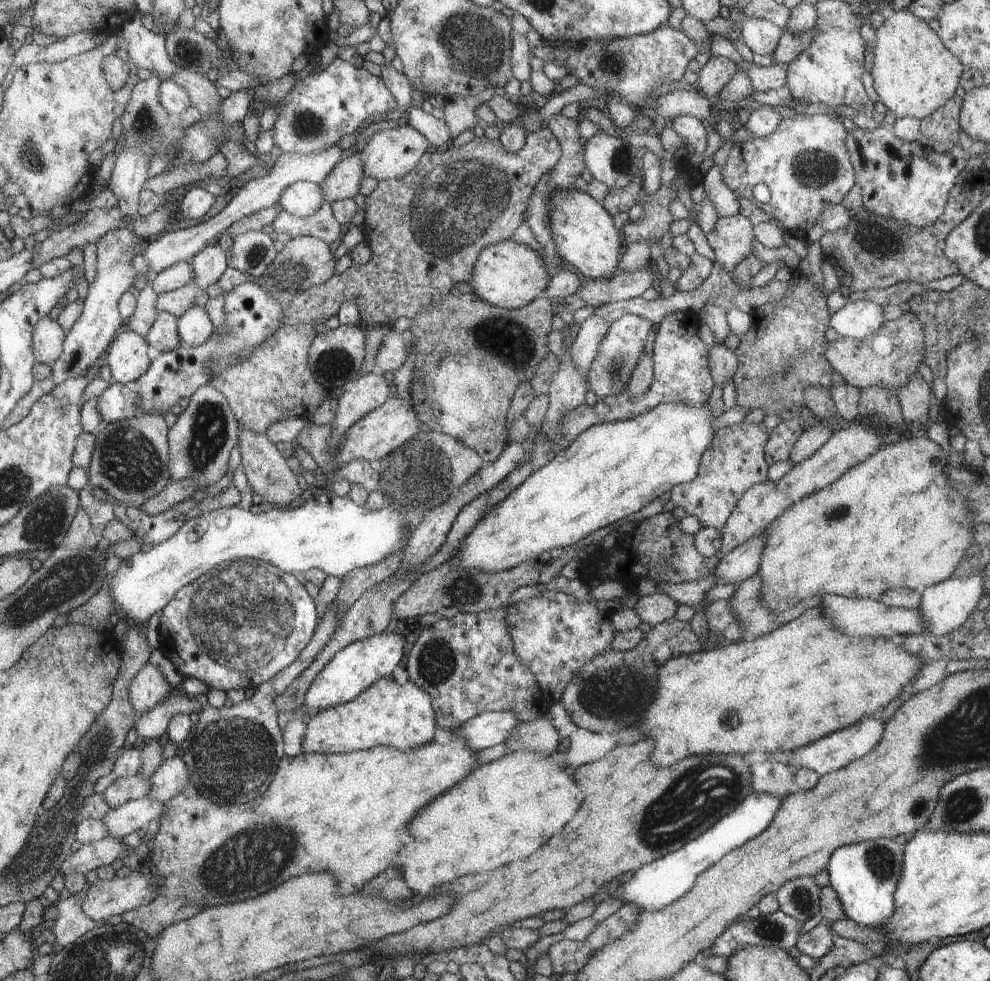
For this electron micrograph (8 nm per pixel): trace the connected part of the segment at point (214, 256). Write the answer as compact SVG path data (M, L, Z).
M218 242L205 246L190 261L195 270L194 285L204 290L216 285L222 273L229 267L228 253Z

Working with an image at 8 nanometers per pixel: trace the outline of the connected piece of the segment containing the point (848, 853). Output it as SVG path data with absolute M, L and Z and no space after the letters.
M878 838L852 844L852 846L842 846L832 854L828 862L828 878L831 888L839 895L840 902L843 903L847 918L857 922L860 926L868 928L880 928L887 925L892 916L896 914L895 892L899 888L900 881L903 878L903 860L904 846L898 845L894 839Z

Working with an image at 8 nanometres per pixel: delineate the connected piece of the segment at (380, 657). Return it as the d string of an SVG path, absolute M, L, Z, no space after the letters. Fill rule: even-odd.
M382 631L349 644L345 649L337 652L314 679L312 686L305 694L304 709L312 708L319 712L353 701L376 681L392 674L392 670L402 662L406 654L404 644L406 644L406 637L402 636L400 631L388 634Z

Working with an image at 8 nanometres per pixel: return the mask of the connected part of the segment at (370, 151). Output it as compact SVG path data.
M387 125L382 131L375 133L359 147L363 155L366 176L372 176L379 181L384 179L401 179L416 168L422 156L430 146L428 139L412 125Z

